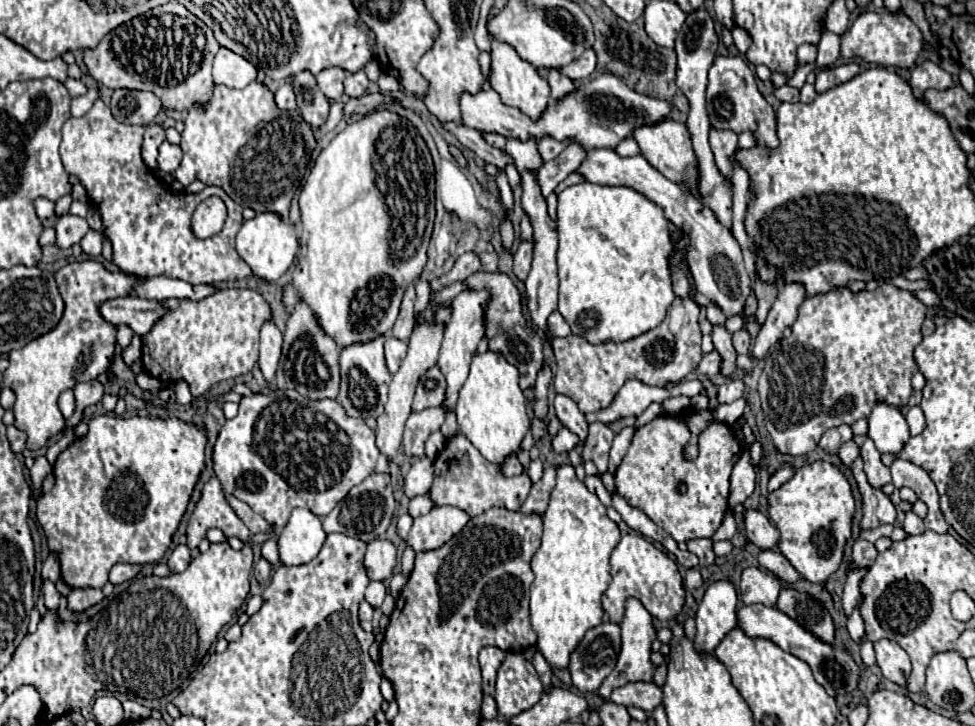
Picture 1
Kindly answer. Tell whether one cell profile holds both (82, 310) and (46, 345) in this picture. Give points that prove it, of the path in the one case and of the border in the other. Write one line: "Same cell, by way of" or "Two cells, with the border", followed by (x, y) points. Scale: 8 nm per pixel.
Same cell, by way of (63, 328)

